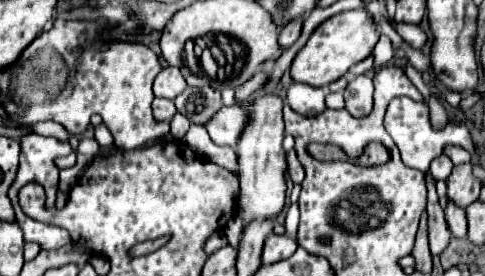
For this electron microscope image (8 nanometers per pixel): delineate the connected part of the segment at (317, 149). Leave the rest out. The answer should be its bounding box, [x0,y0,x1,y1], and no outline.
[309,144,351,160]

